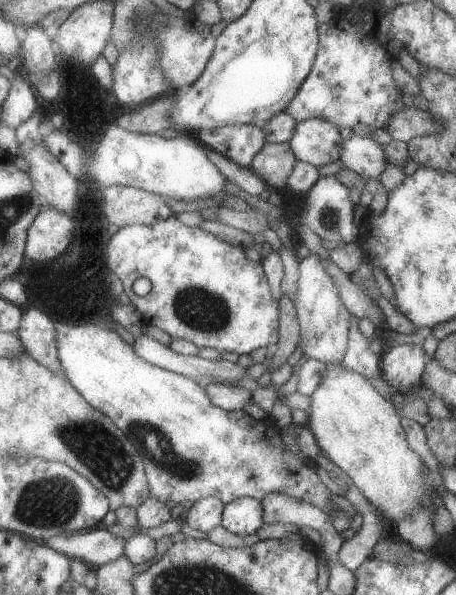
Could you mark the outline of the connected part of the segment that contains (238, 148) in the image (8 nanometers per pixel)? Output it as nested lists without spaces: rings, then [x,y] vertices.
[[[227,125],[221,129],[200,129],[195,133],[200,141],[233,160],[239,167],[249,169],[253,158],[267,143],[262,127],[256,125]]]

